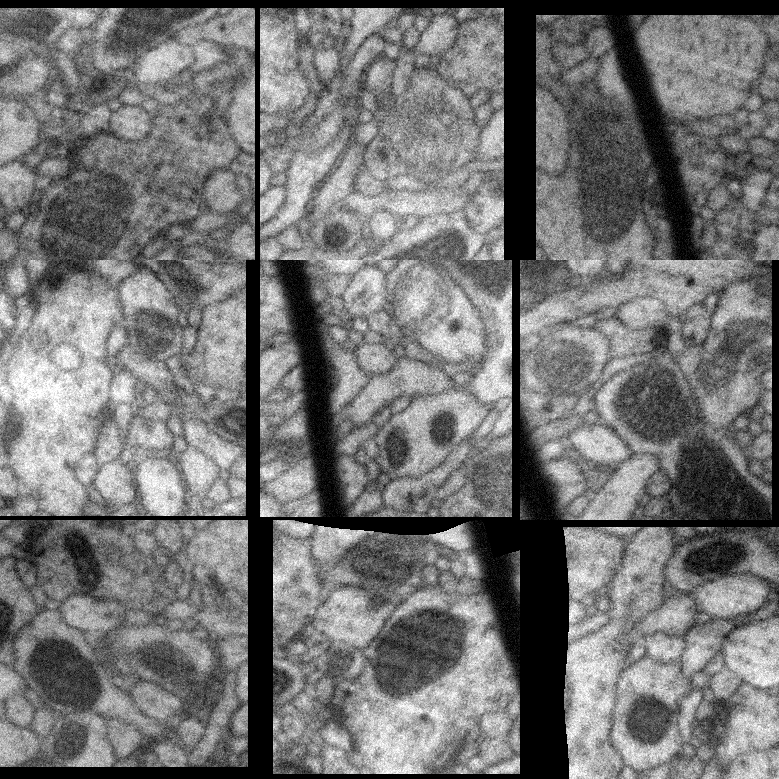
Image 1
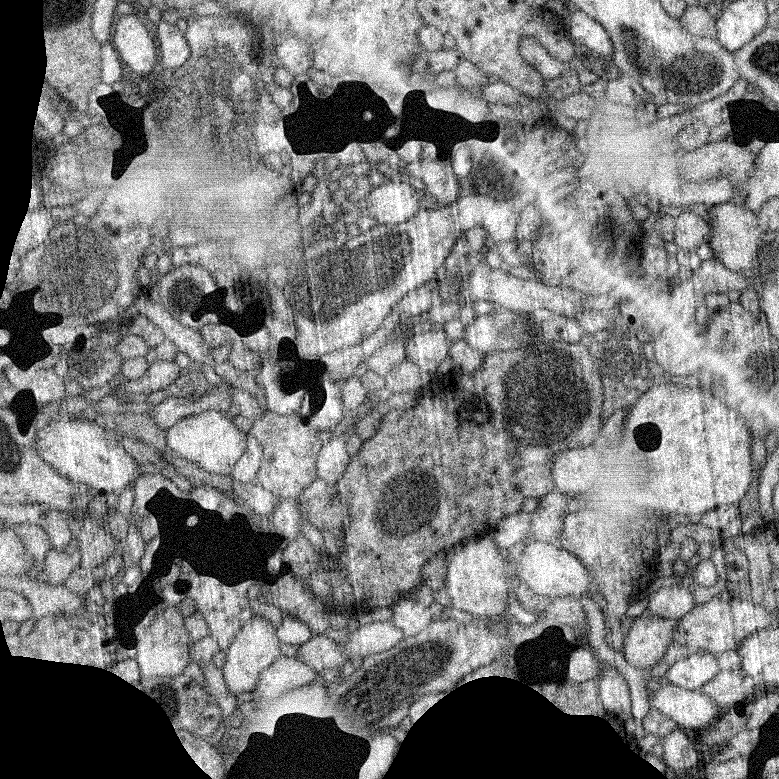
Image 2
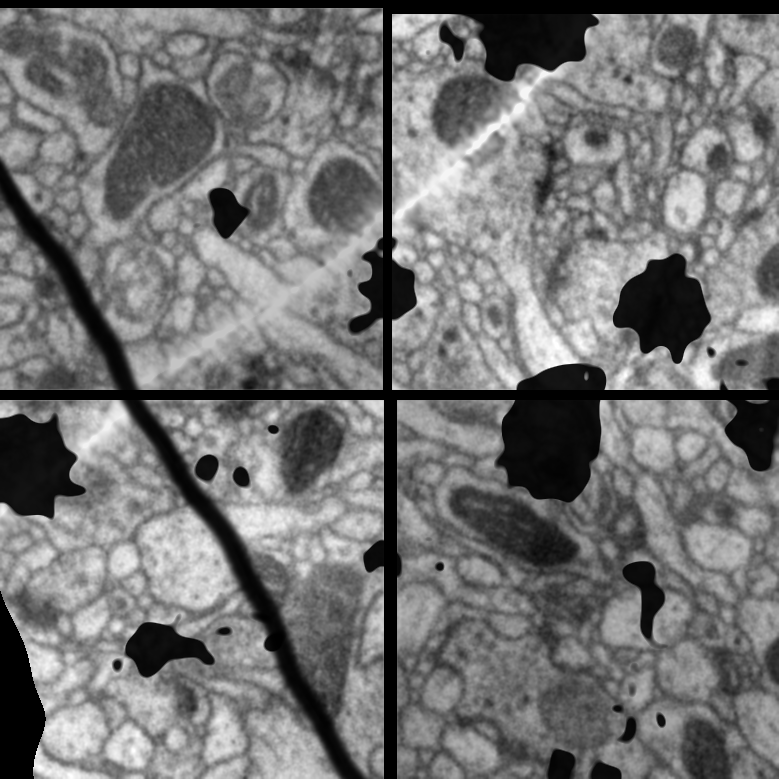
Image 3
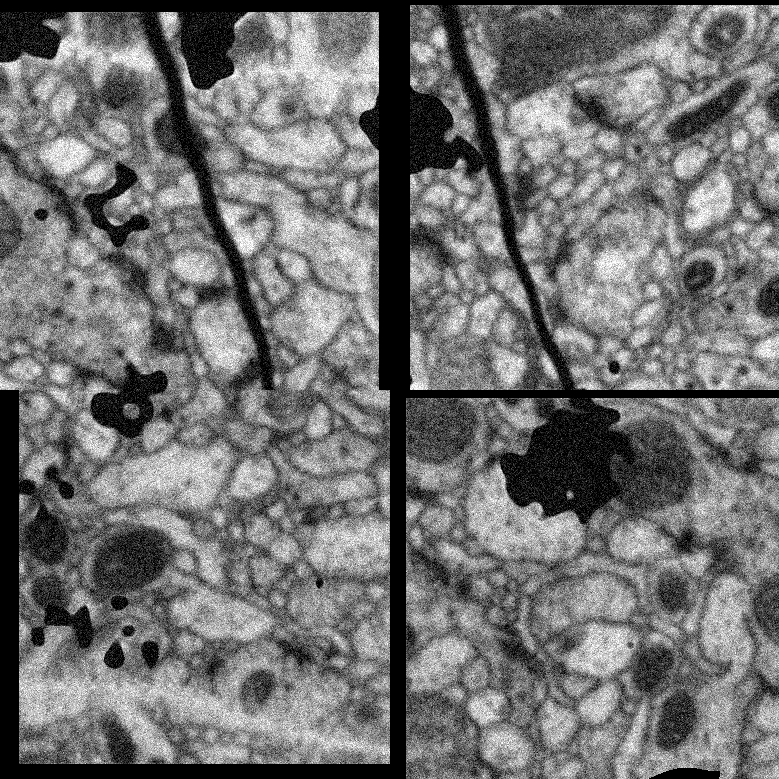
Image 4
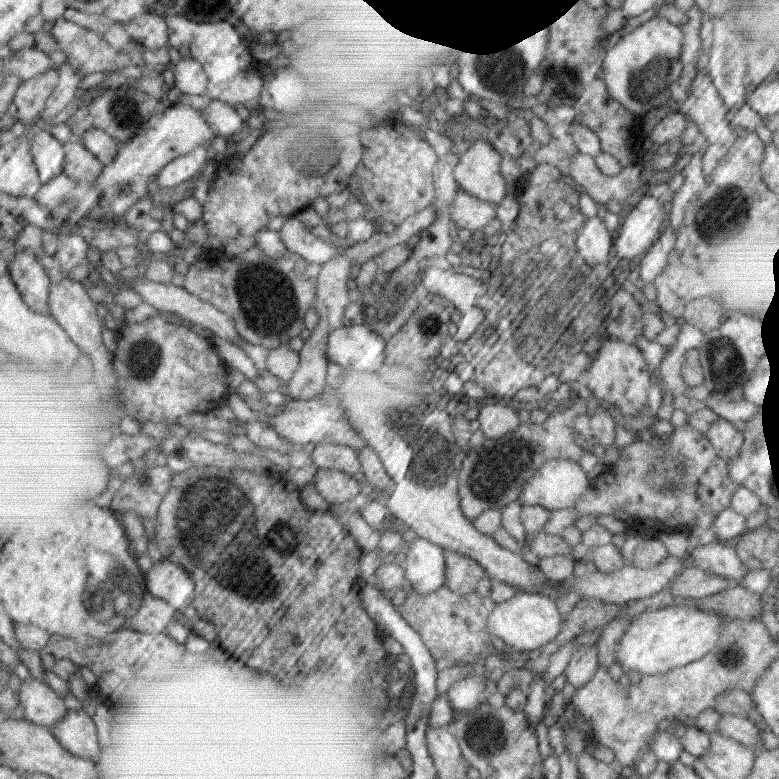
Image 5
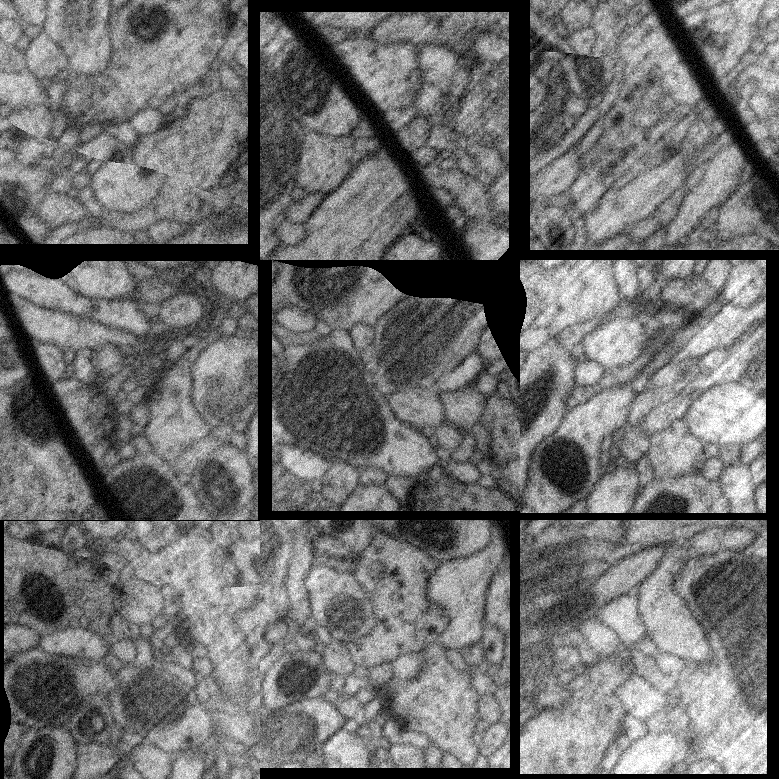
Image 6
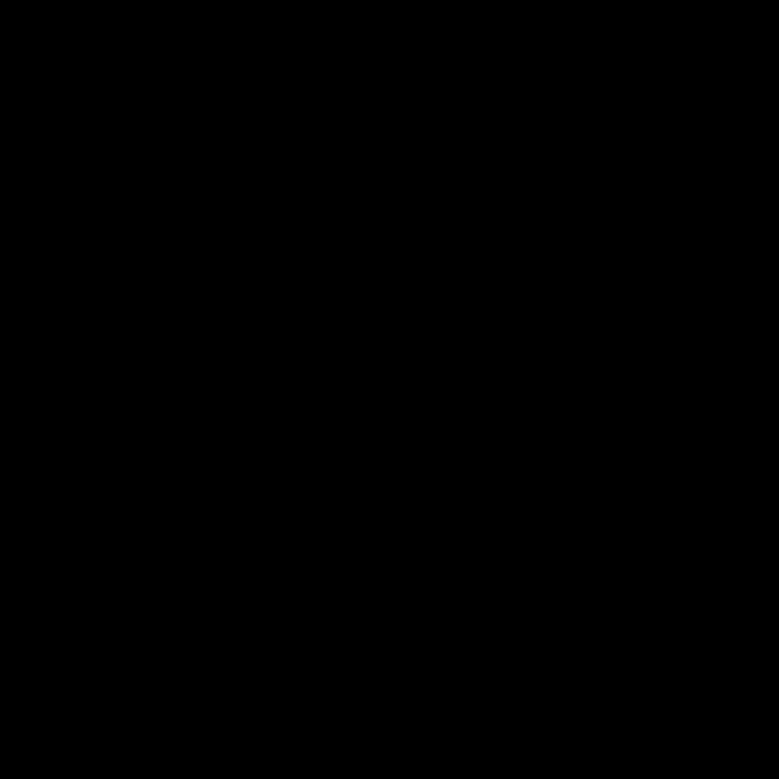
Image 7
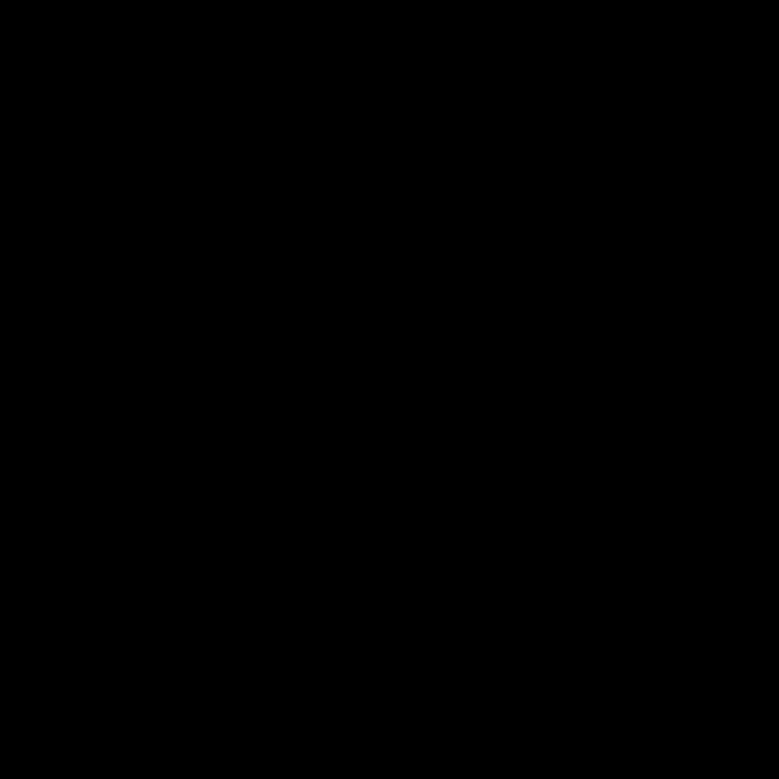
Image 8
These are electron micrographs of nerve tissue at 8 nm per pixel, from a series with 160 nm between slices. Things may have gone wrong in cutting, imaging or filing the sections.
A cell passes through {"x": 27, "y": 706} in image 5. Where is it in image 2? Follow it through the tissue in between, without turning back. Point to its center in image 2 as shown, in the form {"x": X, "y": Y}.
{"x": 670, "y": 603}

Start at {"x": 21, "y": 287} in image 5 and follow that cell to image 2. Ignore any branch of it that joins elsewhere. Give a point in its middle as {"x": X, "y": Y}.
{"x": 664, "y": 187}

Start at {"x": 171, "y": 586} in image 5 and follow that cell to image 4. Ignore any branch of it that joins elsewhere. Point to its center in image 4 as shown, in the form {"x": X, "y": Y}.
{"x": 633, "y": 541}

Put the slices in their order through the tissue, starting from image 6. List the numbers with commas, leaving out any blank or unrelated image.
6, 3, 1, 4, 2, 5

